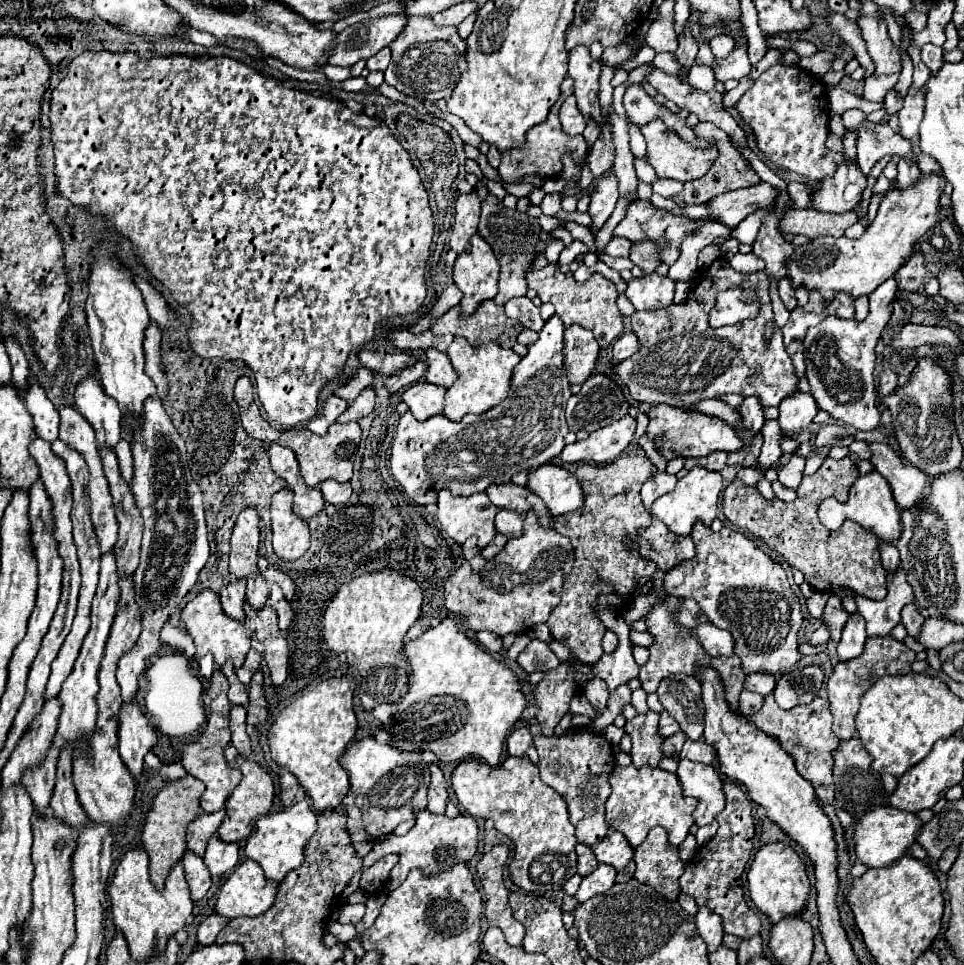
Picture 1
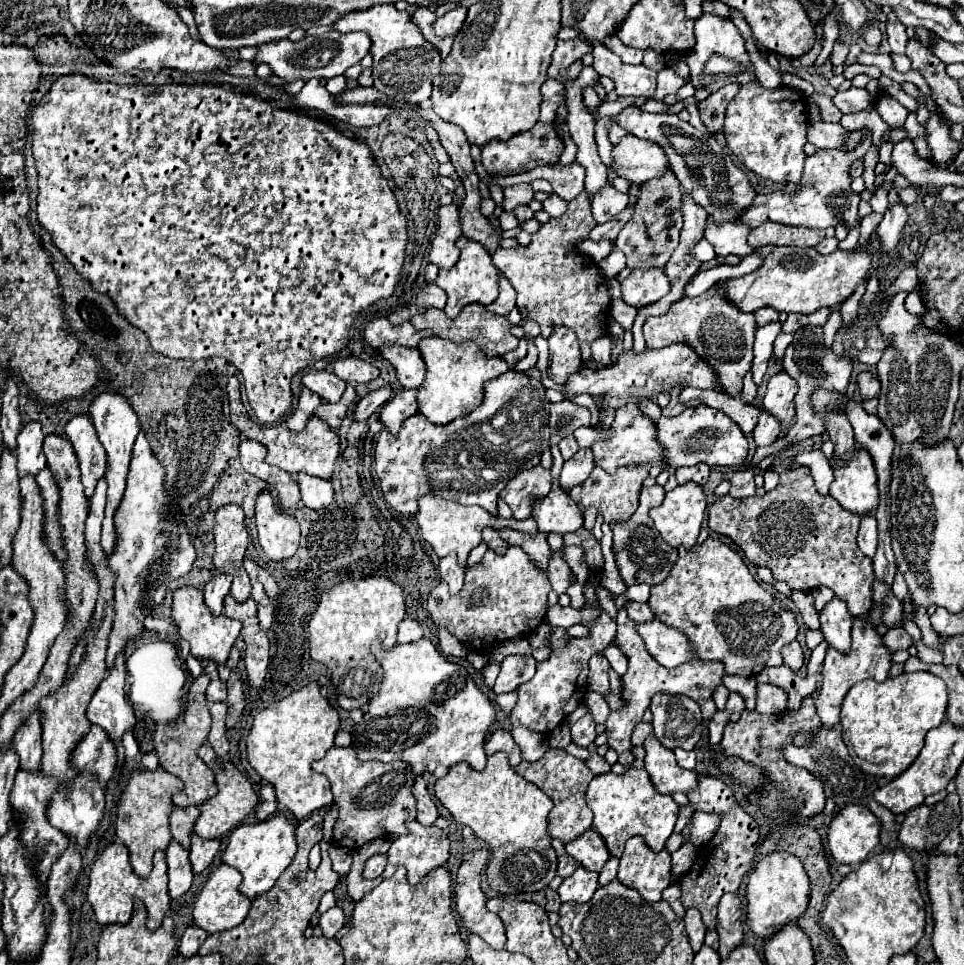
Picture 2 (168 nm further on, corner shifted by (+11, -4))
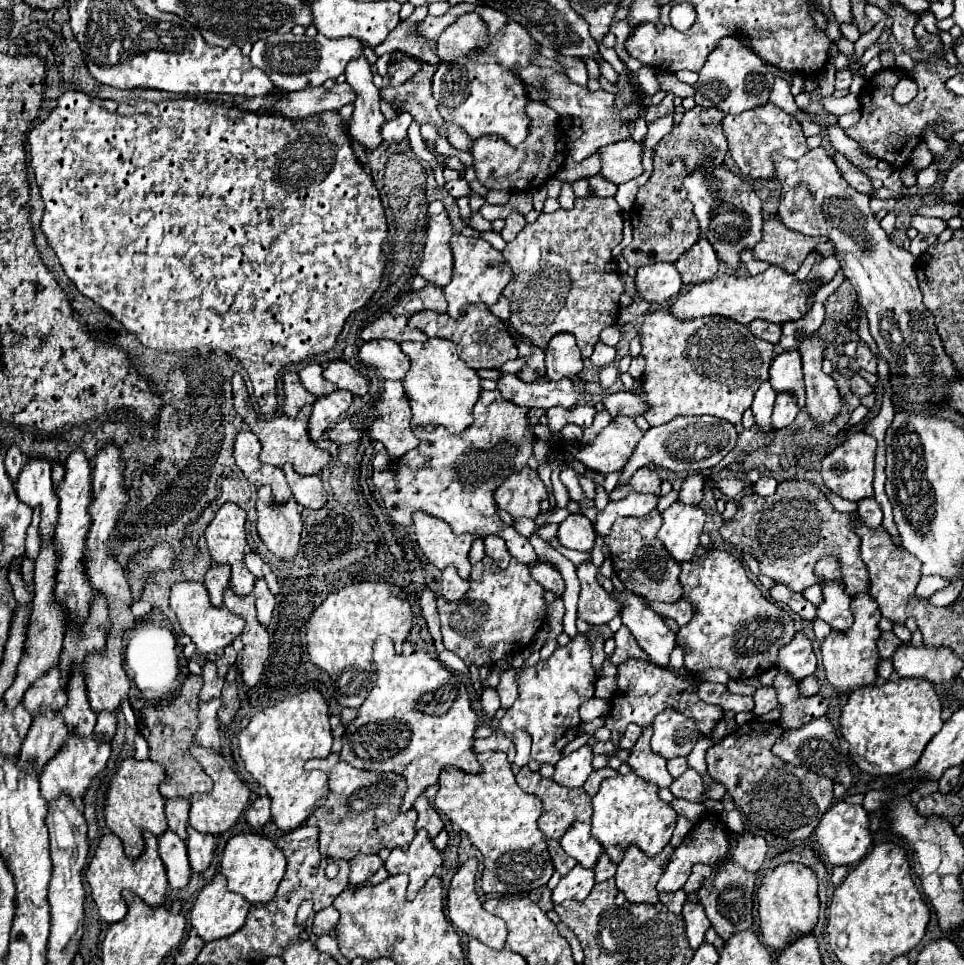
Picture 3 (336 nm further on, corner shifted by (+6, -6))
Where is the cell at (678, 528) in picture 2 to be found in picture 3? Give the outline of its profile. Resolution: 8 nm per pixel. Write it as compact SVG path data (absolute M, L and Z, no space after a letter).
M675 501L663 511L663 525L657 537L663 541L675 561L691 561L699 547L699 535L703 533L705 511L699 505L687 505Z

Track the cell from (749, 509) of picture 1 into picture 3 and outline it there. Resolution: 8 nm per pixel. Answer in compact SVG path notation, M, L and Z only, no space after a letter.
M795 479L779 483L777 491L769 497L755 493L743 495L737 503L735 517L723 521L719 533L741 553L755 557L763 575L787 585L791 591L805 591L809 585L817 583L815 563L823 557L835 557L841 565L845 593L853 597L869 589L869 571L861 559L861 541L855 533L857 519L857 513L849 515L833 511L831 503L815 483Z

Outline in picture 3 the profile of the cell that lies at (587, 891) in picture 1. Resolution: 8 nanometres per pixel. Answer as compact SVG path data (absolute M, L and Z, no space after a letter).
M575 865L567 877L563 877L559 881L559 885L553 889L553 903L559 905L563 903L565 899L575 899L575 901L581 901L581 899L587 899L587 895L591 893L595 885L595 875L593 875L593 869L585 869L581 865Z

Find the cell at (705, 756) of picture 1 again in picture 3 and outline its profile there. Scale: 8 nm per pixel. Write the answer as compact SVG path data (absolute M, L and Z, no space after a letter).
M675 757L675 759L669 759L667 761L667 769L669 769L669 773L677 779L679 775L683 775L685 771L687 771L687 757Z

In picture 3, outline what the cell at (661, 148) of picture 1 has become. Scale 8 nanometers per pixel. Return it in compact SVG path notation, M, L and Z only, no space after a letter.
M633 139L611 143L601 153L601 175L617 185L635 179L643 173L643 143Z

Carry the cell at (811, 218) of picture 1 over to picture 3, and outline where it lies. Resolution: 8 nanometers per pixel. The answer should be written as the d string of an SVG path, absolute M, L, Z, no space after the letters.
M769 219L763 223L763 237L757 247L753 247L755 259L775 263L787 271L797 271L803 259L827 239L801 235L797 231L789 231L781 221Z

